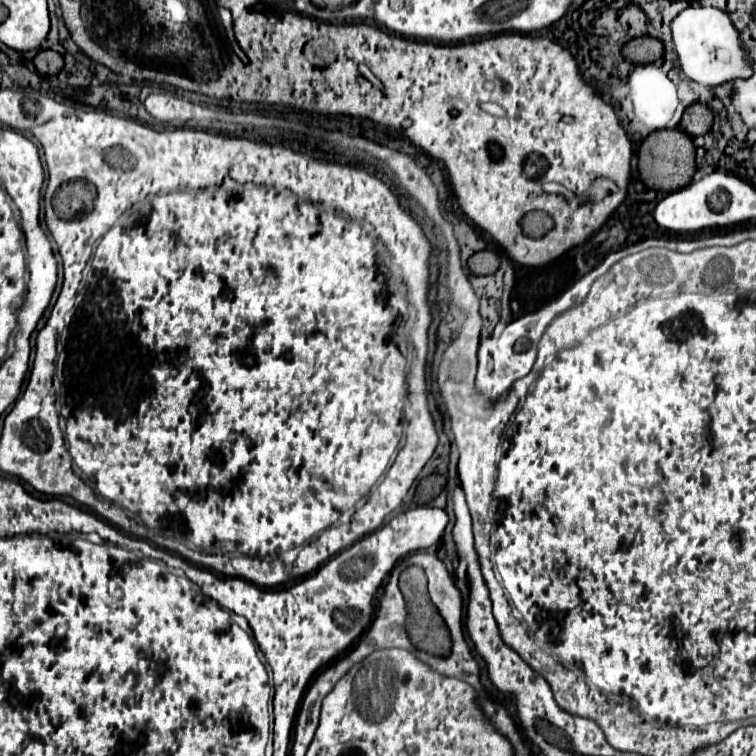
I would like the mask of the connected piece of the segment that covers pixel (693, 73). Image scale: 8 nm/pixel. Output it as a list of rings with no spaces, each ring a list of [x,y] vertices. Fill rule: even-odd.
[[[702,5],[688,7],[678,17],[674,17],[674,21],[670,23],[670,31],[672,31],[674,51],[678,55],[680,67],[684,75],[690,77],[692,81],[706,85],[706,87],[714,87],[724,81],[736,79],[736,77],[750,77],[752,61],[748,58],[747,53],[744,53],[738,31],[734,29],[730,17],[724,11],[710,13],[710,7],[702,7]],[[692,15],[694,15],[694,23],[698,17],[702,17],[704,33],[700,37],[696,37],[696,33],[692,37]]]

